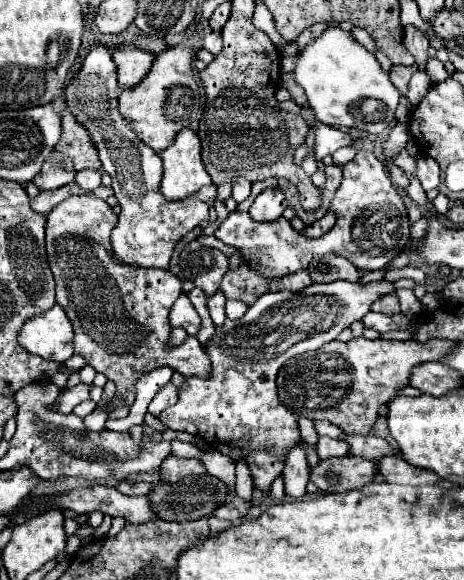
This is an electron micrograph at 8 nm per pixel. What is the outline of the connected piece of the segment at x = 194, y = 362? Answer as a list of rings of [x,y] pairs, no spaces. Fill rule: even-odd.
[[[95,195],[67,197],[47,215],[47,261],[57,283],[55,301],[65,309],[73,325],[73,349],[87,365],[107,375],[117,385],[117,393],[125,397],[125,405],[135,401],[133,383],[155,367],[173,367],[175,371],[207,377],[211,371],[197,337],[187,335],[181,345],[171,345],[169,311],[181,295],[181,279],[171,271],[143,271],[115,263],[111,255],[111,231],[117,215],[113,207]]]

